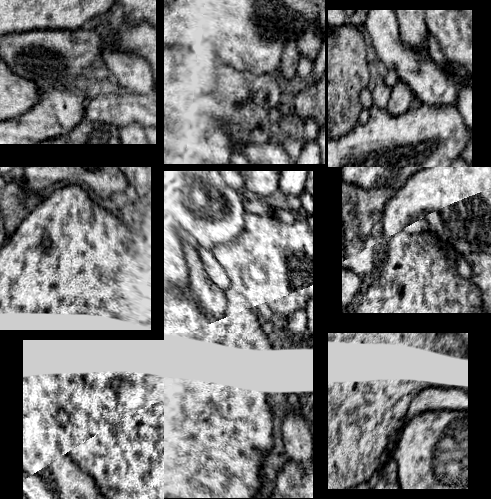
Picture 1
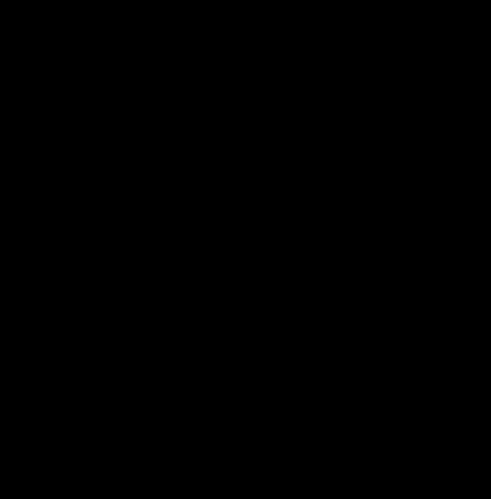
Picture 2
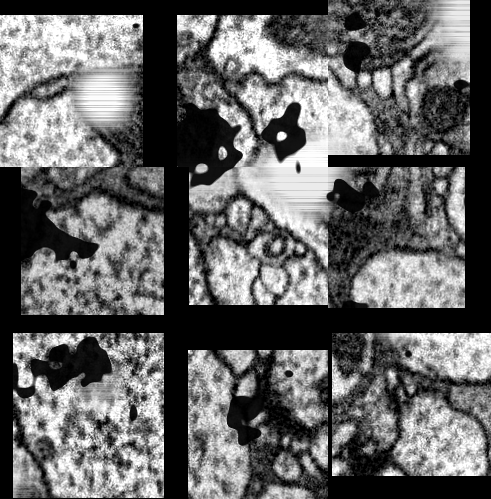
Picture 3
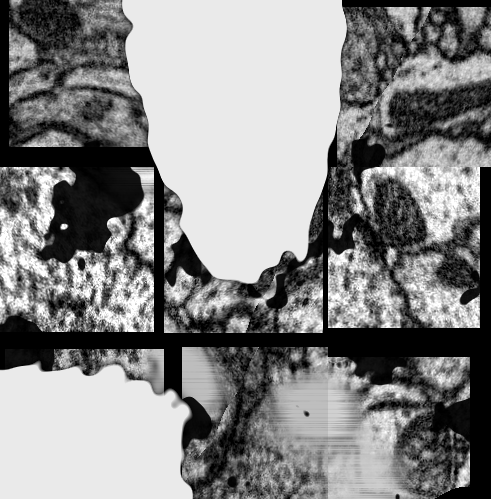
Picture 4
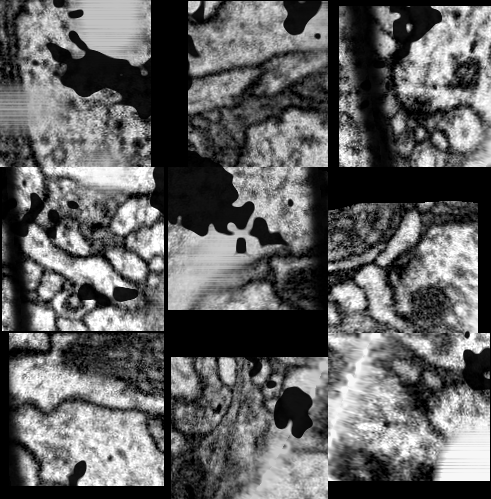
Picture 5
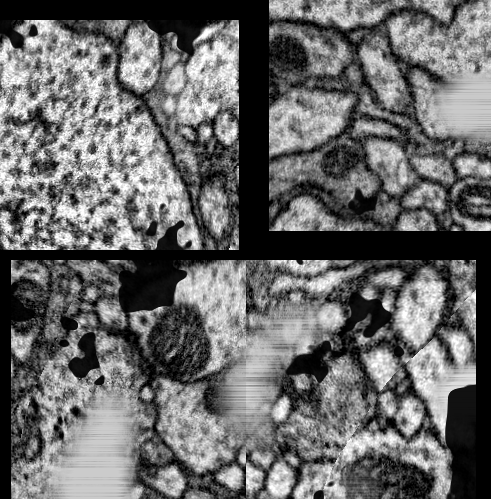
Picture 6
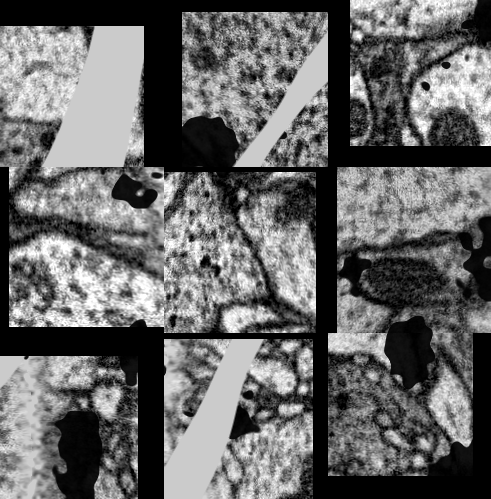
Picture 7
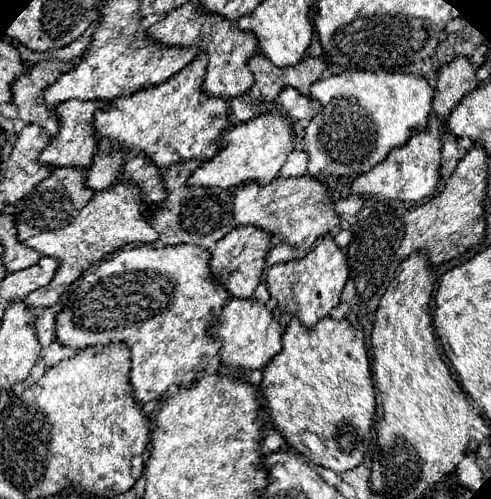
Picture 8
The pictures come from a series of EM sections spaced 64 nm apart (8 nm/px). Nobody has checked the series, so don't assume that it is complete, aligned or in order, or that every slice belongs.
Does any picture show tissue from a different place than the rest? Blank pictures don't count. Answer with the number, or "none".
8

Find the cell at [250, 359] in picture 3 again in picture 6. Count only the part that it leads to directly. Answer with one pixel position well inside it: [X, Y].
[142, 45]

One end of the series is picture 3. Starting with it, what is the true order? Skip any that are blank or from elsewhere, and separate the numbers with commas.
3, 5, 7, 4, 1, 6

